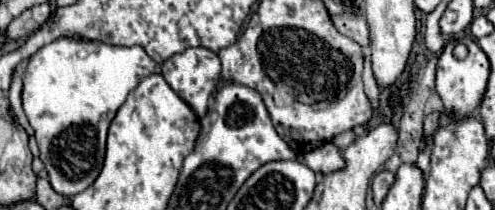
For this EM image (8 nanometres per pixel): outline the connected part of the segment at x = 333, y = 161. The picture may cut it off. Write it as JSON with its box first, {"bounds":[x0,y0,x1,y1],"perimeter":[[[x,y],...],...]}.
{"bounds":[303,143,343,173],"perimeter":[[[325,143],[323,147],[305,153],[305,155],[303,155],[303,161],[305,161],[313,171],[321,171],[321,173],[339,171],[339,167],[343,167],[341,151],[339,151],[335,145],[331,145],[331,143]]]}

